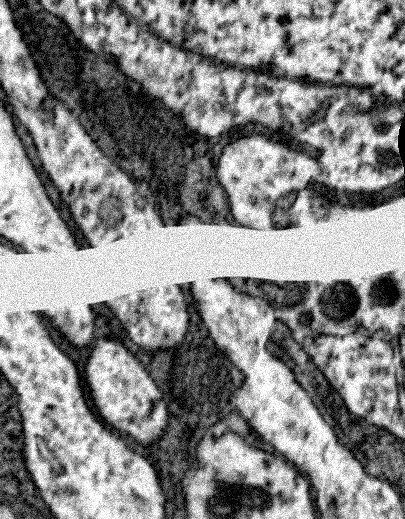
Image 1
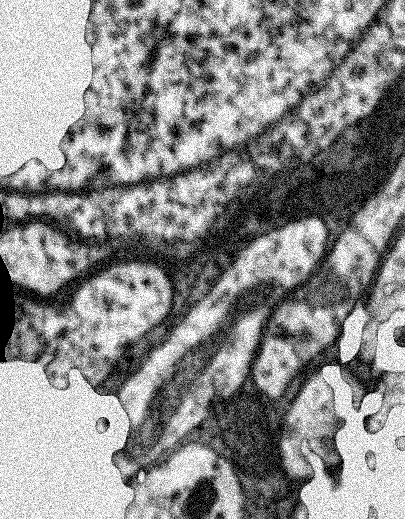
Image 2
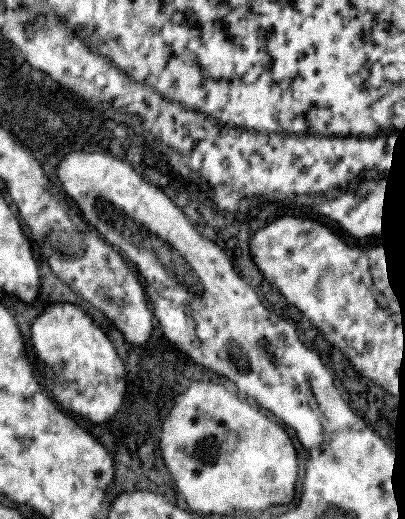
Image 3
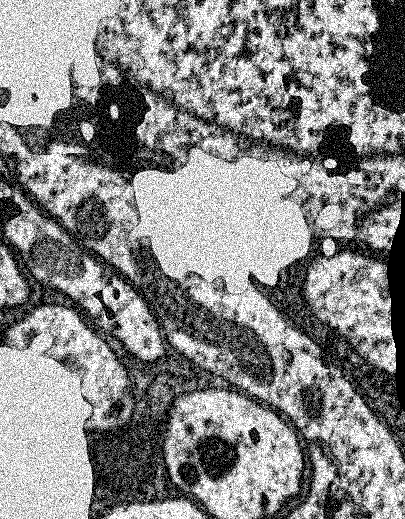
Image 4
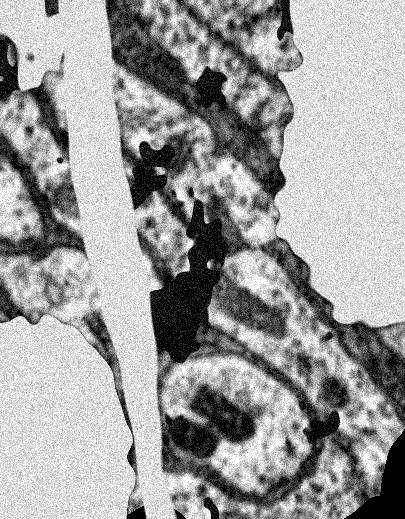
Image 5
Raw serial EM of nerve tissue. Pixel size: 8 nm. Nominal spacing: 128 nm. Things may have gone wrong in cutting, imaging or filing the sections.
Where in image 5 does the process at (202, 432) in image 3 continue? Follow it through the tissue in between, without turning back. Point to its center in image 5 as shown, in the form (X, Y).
(231, 414)

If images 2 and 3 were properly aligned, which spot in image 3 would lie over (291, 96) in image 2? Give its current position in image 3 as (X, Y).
(108, 47)

